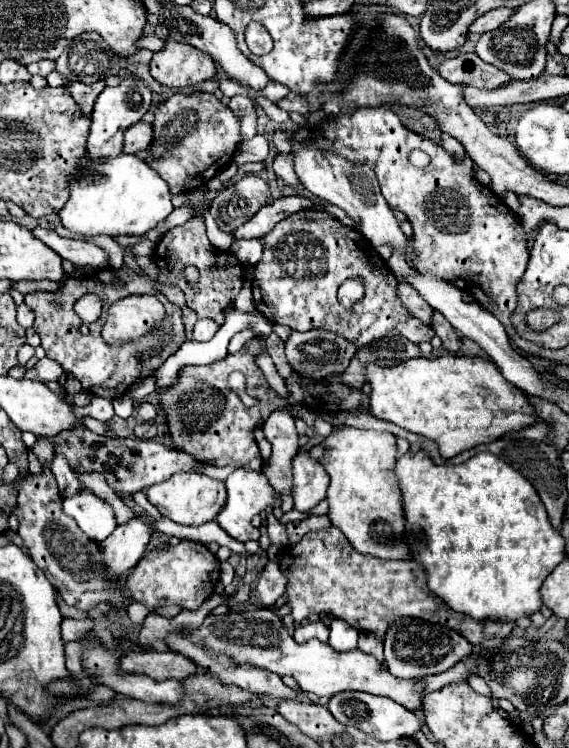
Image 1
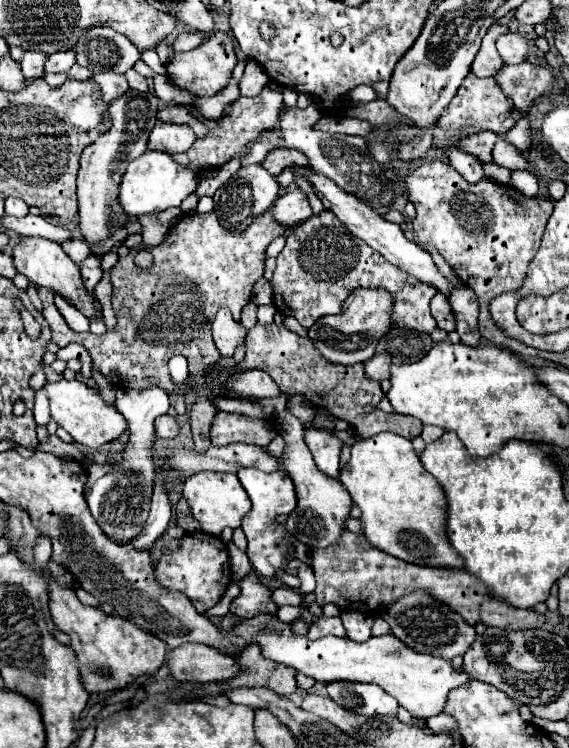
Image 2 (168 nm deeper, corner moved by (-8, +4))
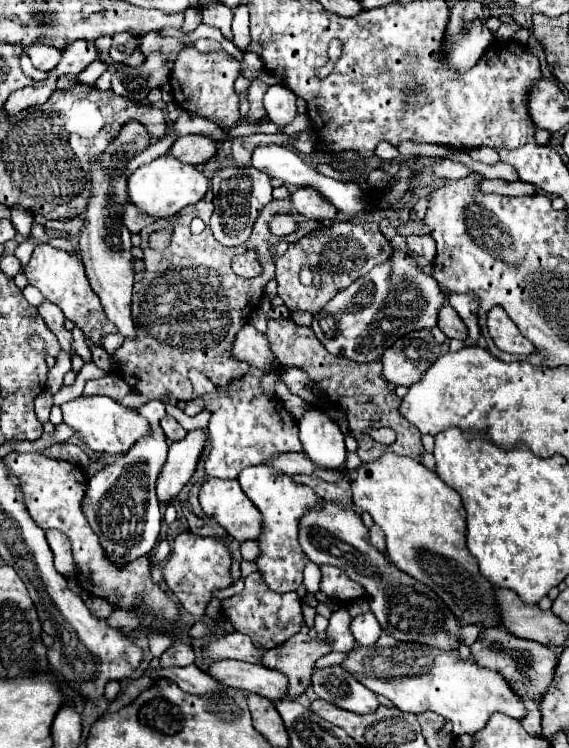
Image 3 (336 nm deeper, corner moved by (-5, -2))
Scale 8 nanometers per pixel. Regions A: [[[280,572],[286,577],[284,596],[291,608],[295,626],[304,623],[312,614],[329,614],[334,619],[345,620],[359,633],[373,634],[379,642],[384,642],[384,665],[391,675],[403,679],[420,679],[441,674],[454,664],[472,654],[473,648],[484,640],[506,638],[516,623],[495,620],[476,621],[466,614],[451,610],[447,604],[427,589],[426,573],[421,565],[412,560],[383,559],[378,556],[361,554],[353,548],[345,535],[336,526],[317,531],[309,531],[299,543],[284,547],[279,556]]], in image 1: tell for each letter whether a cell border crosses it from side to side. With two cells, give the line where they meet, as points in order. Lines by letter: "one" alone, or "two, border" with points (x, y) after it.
A: two, border (384, 641), (383, 636), (387, 628), (400, 617), (409, 616), (454, 629), (474, 646)

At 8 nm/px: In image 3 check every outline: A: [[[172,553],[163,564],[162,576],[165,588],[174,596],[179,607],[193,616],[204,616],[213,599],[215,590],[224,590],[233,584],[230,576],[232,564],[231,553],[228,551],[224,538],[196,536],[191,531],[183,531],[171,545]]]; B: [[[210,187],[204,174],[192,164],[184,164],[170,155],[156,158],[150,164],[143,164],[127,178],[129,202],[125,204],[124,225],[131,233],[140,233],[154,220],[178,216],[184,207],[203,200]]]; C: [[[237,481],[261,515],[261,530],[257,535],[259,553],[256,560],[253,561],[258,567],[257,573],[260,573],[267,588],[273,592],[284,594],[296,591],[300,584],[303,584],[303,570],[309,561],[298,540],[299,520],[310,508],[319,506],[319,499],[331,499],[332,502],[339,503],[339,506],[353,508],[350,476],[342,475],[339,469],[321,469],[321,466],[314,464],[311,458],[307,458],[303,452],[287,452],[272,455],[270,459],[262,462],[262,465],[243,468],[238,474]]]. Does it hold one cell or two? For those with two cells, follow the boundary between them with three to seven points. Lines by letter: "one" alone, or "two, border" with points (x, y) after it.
A: one
B: two, border (129, 202), (142, 212), (154, 219)
C: two, border (262, 465), (286, 473), (294, 481), (306, 485), (319, 498)

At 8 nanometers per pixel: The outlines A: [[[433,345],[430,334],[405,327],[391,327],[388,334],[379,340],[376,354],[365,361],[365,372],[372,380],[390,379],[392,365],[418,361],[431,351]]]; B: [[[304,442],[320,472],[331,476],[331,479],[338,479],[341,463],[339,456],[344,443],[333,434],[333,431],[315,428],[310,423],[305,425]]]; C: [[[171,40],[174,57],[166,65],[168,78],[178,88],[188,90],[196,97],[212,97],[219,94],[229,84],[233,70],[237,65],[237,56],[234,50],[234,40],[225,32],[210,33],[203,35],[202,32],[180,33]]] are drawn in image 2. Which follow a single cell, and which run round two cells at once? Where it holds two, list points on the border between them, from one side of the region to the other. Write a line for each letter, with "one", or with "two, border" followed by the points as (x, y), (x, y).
A: one
B: one
C: two, border (208, 35), (196, 47), (174, 53)

